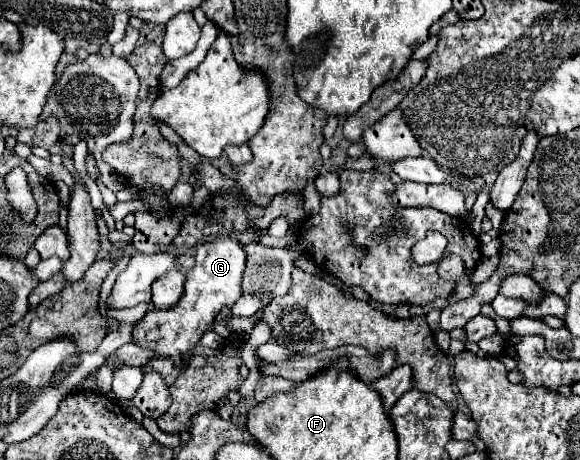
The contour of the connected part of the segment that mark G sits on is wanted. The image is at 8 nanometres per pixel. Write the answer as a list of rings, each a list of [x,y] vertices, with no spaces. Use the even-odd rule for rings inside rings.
[[[215,236],[199,244],[195,266],[185,274],[185,292],[179,302],[171,308],[153,308],[153,314],[145,314],[133,328],[133,342],[151,350],[155,356],[169,356],[175,366],[181,366],[183,356],[195,348],[205,330],[213,324],[217,312],[239,300],[243,262],[245,250],[235,238]]]

